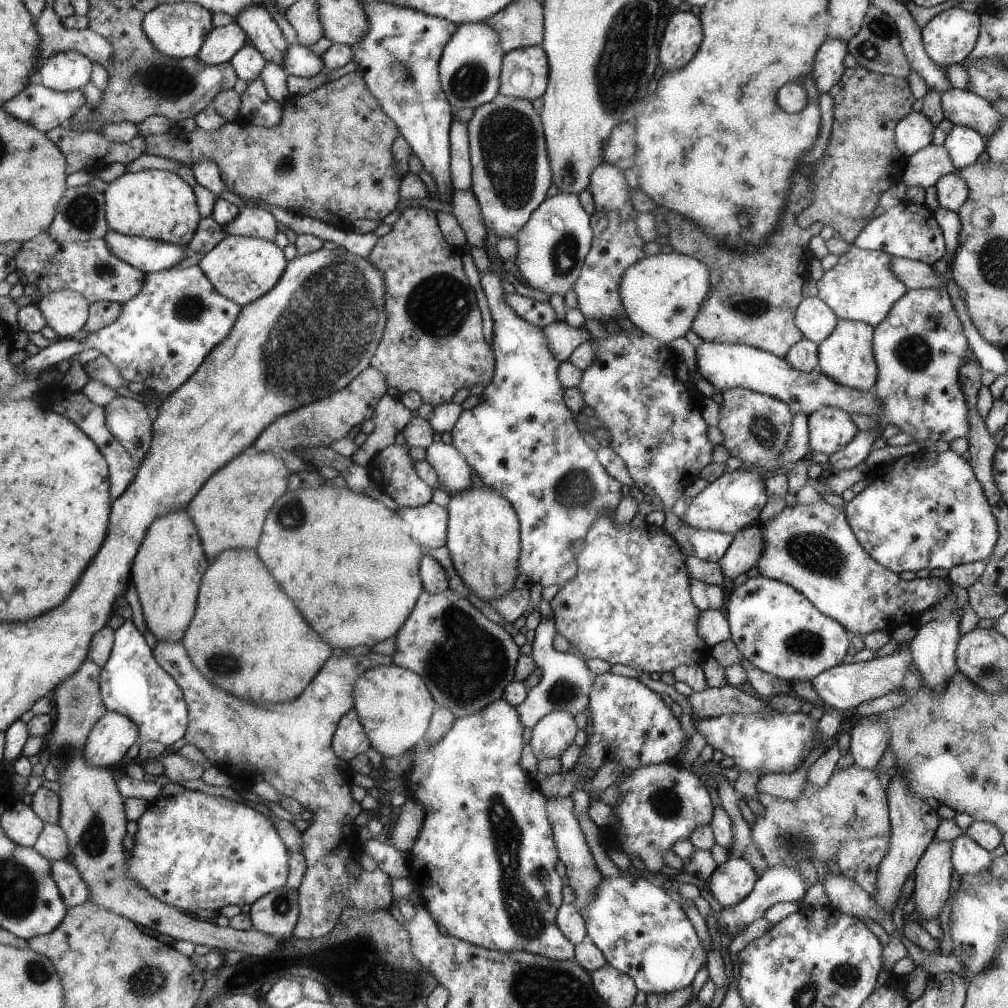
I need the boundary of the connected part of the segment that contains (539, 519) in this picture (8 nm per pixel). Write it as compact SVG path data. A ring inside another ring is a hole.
M492 268L485 274L479 274L479 278L488 313L492 316L491 344L496 353L496 374L484 386L477 404L461 411L449 432L451 444L475 470L484 486L505 497L516 512L521 531L520 571L531 584L539 584L542 588L550 584L563 586L578 570L576 555L571 553L570 544L578 538L583 539L588 528L601 515L613 514L625 487L609 476L596 459L596 451L585 444L583 436L575 428L573 416L563 404L563 386L555 376L559 361L548 349L543 328L517 316L504 300L505 292Z

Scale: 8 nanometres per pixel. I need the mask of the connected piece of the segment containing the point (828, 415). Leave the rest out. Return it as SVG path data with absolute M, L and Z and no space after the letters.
M819 407L808 416L808 445L827 456L843 448L856 435L852 416L841 409Z

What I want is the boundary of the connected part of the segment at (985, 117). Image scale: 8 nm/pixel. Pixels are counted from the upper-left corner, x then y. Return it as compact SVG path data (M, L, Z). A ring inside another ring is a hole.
M949 87L940 93L940 105L951 124L972 128L985 140L1003 118L985 99L969 90Z

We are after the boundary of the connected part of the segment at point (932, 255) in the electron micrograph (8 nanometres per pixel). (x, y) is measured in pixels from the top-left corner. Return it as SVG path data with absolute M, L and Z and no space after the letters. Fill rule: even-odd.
M904 200L873 217L856 236L853 244L860 249L886 252L891 257L903 257L928 265L944 256L944 238L932 210L925 204L916 205Z

